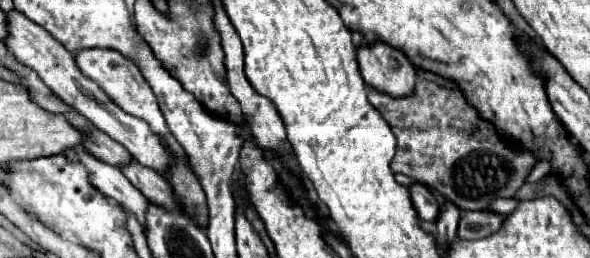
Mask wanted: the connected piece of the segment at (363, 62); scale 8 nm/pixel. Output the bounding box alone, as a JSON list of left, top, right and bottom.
[357,42,417,98]

